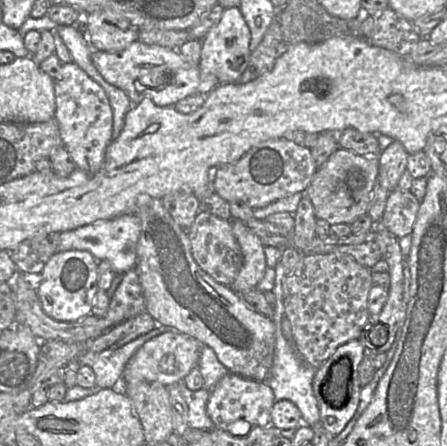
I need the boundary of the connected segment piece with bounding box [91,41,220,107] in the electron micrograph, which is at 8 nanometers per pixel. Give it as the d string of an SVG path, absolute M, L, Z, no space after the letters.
M140 41L132 42L119 52L92 50L91 60L101 76L123 90L133 104L150 98L159 107L173 107L189 95L207 95L220 84L215 75L203 73L199 66L188 63L178 49L171 50Z

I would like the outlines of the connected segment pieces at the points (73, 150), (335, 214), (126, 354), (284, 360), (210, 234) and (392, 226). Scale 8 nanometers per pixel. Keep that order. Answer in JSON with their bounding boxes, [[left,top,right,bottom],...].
[[54,62,113,174],[305,146,379,225],[73,325,180,389],[266,329,320,427],[187,211,243,286],[379,189,419,239]]

